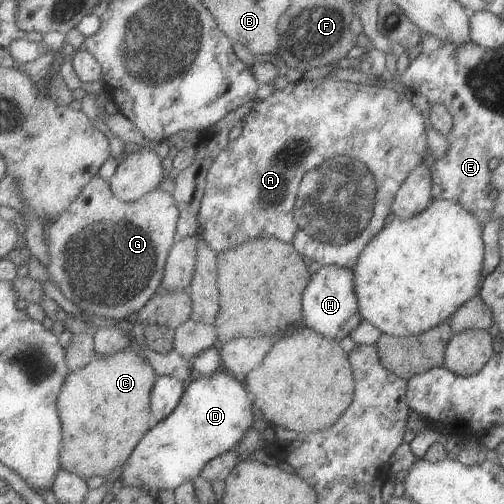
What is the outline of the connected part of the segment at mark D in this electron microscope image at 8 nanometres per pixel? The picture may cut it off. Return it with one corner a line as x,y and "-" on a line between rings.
222,369
213,375
203,376
189,383
179,406
171,416
153,426
131,454
120,475
123,487
139,486
155,496
162,490
175,492
184,482
189,482
189,479
194,481
197,477
201,477
207,462
236,449
237,444
245,438
245,434
253,428
255,422
253,396
241,380
235,374

